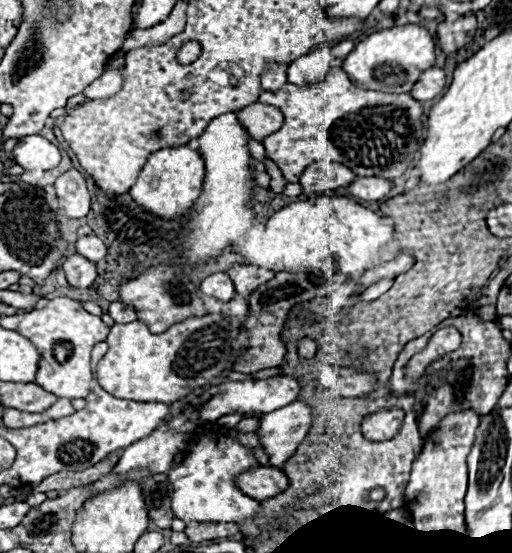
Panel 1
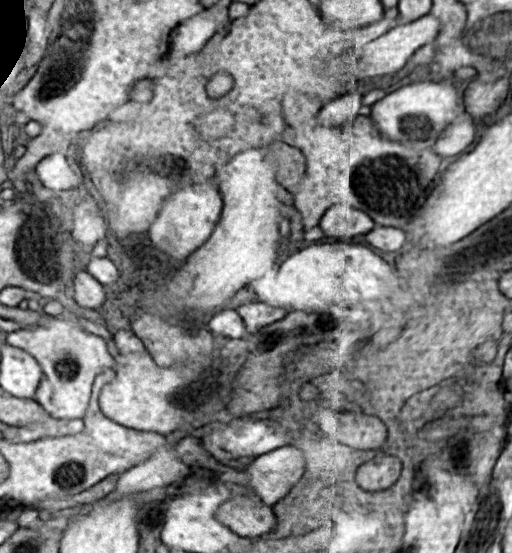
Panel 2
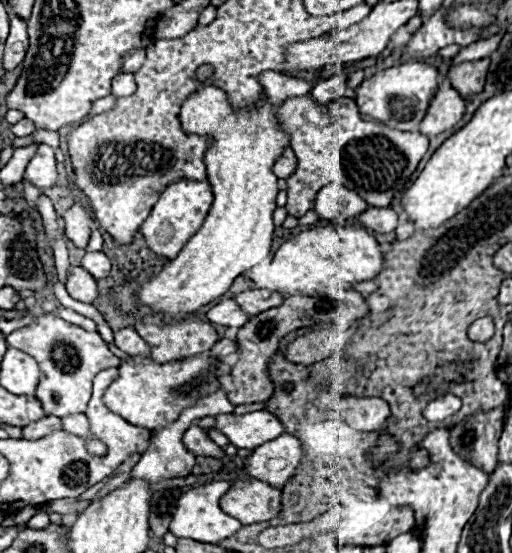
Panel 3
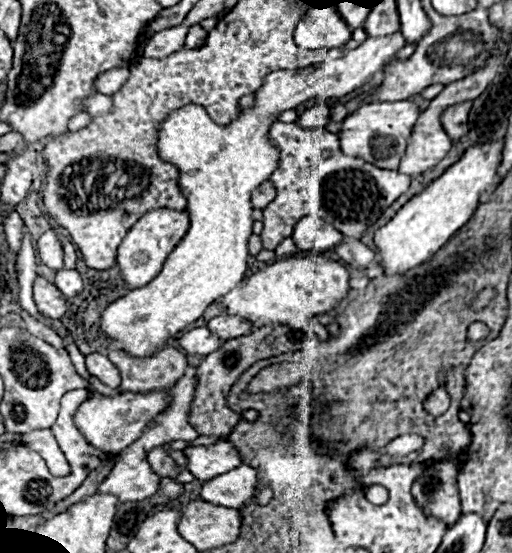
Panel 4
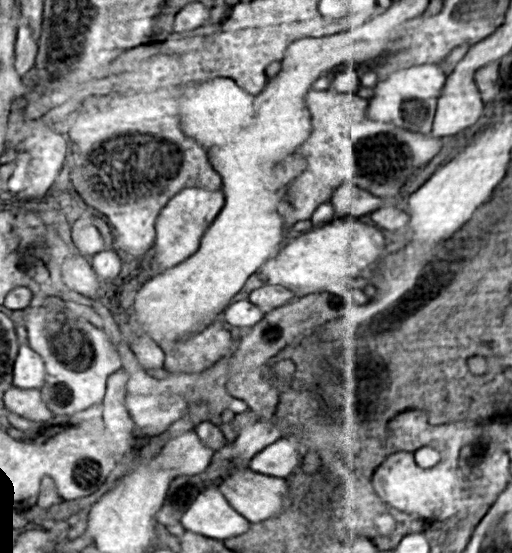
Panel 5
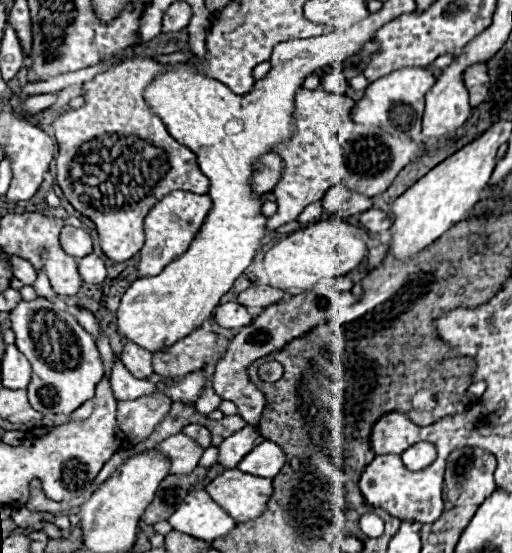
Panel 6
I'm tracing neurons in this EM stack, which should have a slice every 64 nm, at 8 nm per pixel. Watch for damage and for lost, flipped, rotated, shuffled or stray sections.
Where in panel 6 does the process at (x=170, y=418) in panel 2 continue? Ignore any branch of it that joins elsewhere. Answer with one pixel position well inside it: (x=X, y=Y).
(x=137, y=419)

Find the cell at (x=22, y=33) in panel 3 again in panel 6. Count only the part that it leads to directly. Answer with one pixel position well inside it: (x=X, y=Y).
(x=11, y=54)

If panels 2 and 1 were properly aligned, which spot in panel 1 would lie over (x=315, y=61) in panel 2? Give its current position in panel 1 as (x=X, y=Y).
(x=281, y=19)

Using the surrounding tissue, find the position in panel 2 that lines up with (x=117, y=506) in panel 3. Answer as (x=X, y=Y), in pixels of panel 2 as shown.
(x=109, y=511)

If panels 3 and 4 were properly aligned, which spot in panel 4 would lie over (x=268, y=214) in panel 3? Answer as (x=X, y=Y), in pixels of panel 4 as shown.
(x=244, y=242)

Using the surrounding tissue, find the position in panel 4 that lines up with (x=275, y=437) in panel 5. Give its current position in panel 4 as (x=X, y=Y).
(x=226, y=466)

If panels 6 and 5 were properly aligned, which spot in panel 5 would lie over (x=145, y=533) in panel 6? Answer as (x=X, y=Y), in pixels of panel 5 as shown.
(x=157, y=532)

